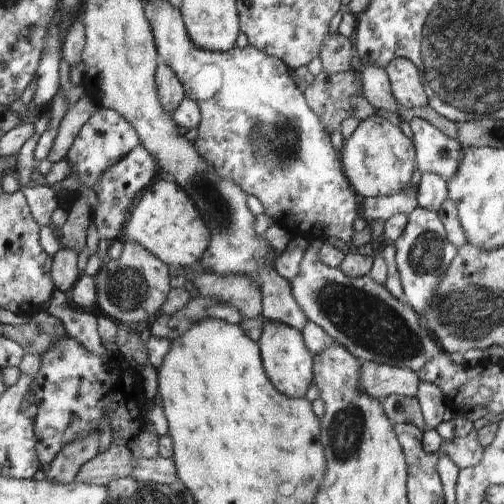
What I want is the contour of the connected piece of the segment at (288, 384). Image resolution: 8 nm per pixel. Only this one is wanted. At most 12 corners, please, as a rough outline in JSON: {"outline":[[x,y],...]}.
{"outline":[[265,321],[257,343],[276,390],[304,397],[313,354],[302,333]]}

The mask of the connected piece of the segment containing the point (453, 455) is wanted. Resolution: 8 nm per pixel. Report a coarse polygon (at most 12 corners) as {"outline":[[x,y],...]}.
{"outline":[[476,429],[441,447],[460,470],[476,466],[484,450]]}

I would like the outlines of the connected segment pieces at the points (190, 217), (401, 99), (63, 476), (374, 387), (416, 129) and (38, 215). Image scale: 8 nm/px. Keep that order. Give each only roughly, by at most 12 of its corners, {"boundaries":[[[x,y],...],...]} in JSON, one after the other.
{"boundaries":[[[184,189],[143,190],[122,233],[164,264],[195,267],[210,229]],[[412,61],[385,66],[400,107],[425,107],[427,94]],[[98,431],[71,442],[46,468],[51,483],[71,483],[99,453]],[[364,362],[361,388],[383,400],[416,397],[419,376],[409,368]],[[420,117],[409,124],[416,170],[452,178],[461,143]],[[49,186],[21,187],[31,215],[52,230],[50,216],[59,206]]]}

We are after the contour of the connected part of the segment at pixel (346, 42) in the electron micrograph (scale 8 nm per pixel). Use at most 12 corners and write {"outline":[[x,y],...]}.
{"outline":[[328,33],[319,54],[323,70],[350,69],[354,40]]}

